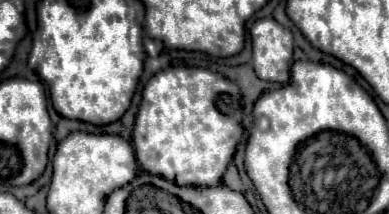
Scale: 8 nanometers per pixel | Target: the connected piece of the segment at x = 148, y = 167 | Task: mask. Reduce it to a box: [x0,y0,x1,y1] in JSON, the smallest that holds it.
[133,66,241,186]

